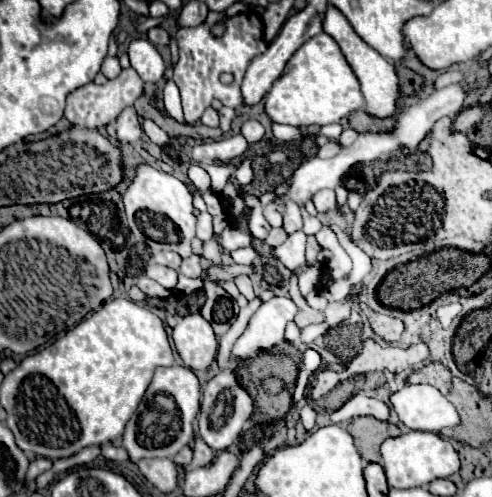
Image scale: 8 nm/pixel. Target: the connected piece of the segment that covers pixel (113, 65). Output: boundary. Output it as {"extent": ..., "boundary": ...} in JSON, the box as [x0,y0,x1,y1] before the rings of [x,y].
{"extent":[101,56,122,79],"boundary":[[[107,56],[101,66],[101,72],[108,78],[113,79],[118,76],[122,68],[117,57]]]}

